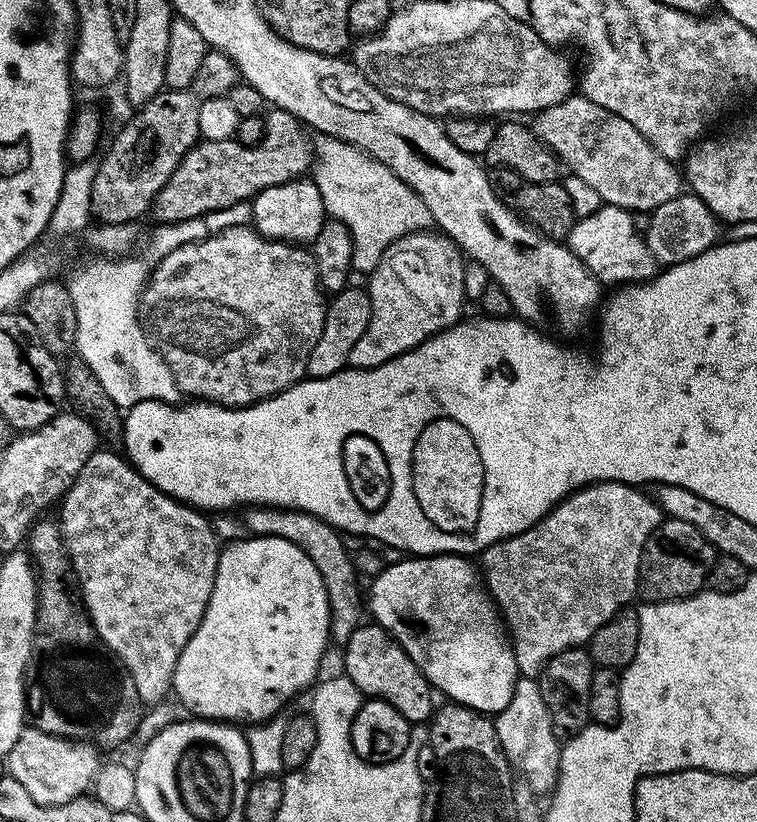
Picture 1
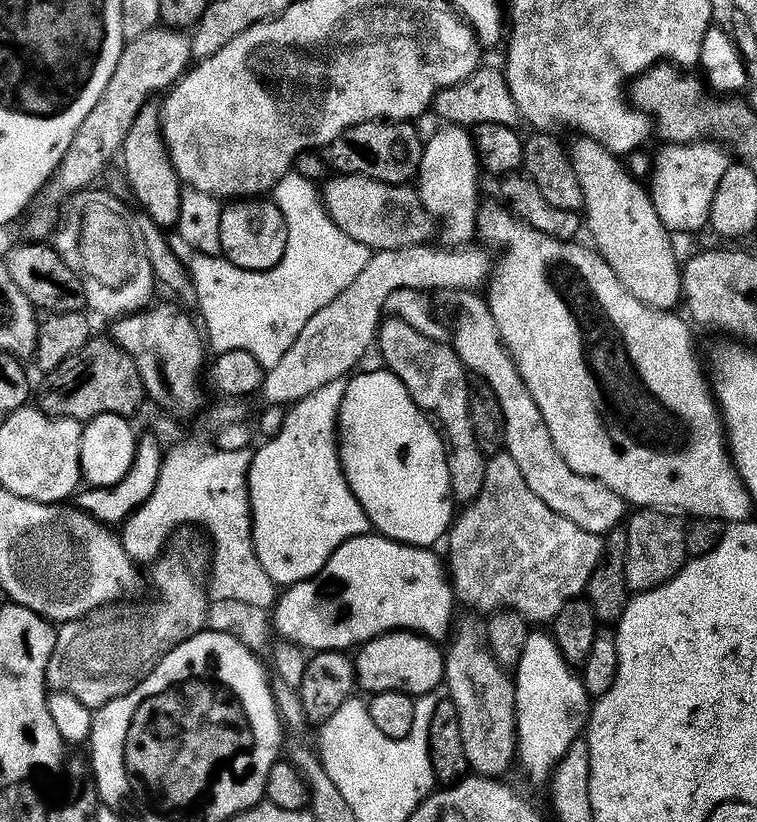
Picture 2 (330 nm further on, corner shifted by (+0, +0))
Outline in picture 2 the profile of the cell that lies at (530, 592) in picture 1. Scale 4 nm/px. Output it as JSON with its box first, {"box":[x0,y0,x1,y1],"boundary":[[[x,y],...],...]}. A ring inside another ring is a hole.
{"box":[446,450,604,626],"boundary":[[[505,450],[491,453],[484,462],[484,477],[482,478],[482,490],[478,490],[476,497],[467,505],[468,508],[464,513],[457,515],[453,519],[447,533],[446,541],[448,540],[448,560],[446,556],[446,568],[450,573],[450,583],[457,601],[462,600],[469,604],[469,609],[475,610],[480,614],[491,614],[497,609],[508,609],[517,612],[524,620],[531,622],[536,626],[544,626],[551,622],[558,610],[562,610],[562,606],[566,606],[566,602],[577,599],[585,591],[588,585],[588,580],[594,574],[596,567],[599,566],[601,557],[604,555],[604,540],[599,535],[584,530],[582,527],[575,525],[562,514],[555,513],[546,503],[538,498],[534,491],[526,484],[526,479],[523,478],[521,470],[518,468],[517,462],[514,462],[512,457]]]}

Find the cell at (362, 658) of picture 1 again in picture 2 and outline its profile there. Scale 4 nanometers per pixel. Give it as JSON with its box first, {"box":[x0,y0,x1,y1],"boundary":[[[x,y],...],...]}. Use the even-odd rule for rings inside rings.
{"box":[354,632,444,698],"boundary":[[[383,632],[359,645],[354,663],[357,685],[361,689],[364,687],[368,694],[405,692],[408,696],[419,698],[427,692],[437,691],[444,678],[444,652],[441,645],[427,636],[421,636],[419,632]]]}

